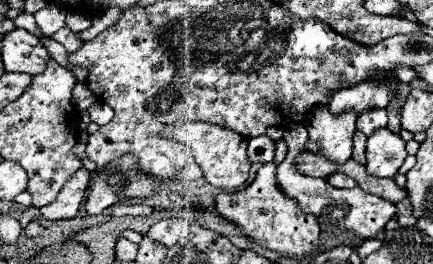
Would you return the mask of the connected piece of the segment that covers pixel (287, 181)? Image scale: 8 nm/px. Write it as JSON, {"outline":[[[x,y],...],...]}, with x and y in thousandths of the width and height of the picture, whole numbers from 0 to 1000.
{"outline":[[[693,466],[693,473],[674,473],[656,496],[656,519],[651,519],[665,549],[665,587],[661,602],[642,625],[642,648],[637,648],[637,693],[647,701],[647,716],[656,716],[656,731],[665,731],[670,754],[679,754],[688,769],[688,784],[702,799],[702,807],[716,807],[725,799],[744,875],[813,875],[822,883],[831,905],[859,905],[868,898],[873,875],[887,867],[887,852],[905,830],[905,814],[915,807],[915,777],[901,769],[901,761],[887,761],[868,739],[855,739],[855,731],[841,731],[827,701],[813,708],[813,716],[776,716],[767,708],[753,678],[721,678],[721,670],[697,670],[688,648],[684,648],[684,625],[679,602],[688,580],[702,572],[702,542],[711,534],[711,496],[707,481]]]}

